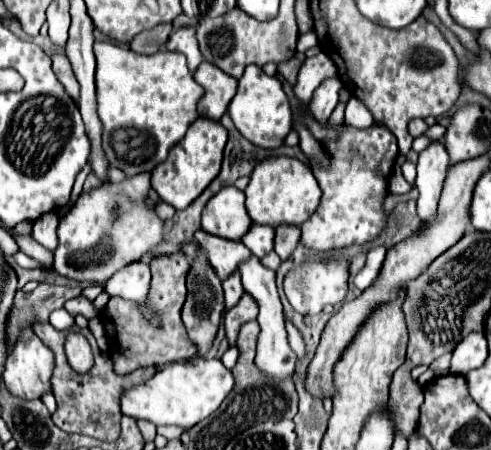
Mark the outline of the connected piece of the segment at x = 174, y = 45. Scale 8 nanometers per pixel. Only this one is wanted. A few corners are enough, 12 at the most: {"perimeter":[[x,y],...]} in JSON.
{"perimeter":[[194,28],[174,30],[166,48],[188,58],[194,72],[202,62]]}

